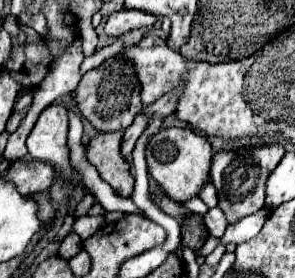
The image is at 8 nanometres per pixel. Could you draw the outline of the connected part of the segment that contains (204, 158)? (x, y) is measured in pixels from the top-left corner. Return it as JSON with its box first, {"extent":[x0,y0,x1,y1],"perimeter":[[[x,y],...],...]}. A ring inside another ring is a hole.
{"extent":[147,129,213,203],"perimeter":[[[161,129],[157,135],[151,137],[147,143],[147,167],[151,177],[159,183],[159,187],[177,203],[185,203],[199,195],[199,191],[205,187],[205,183],[211,181],[209,177],[209,165],[213,157],[211,143],[193,133],[191,129]]]}

